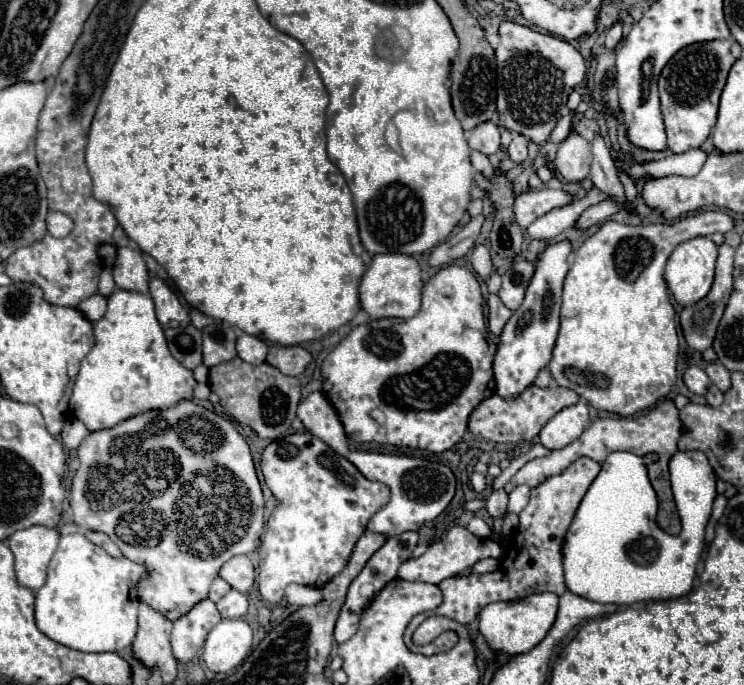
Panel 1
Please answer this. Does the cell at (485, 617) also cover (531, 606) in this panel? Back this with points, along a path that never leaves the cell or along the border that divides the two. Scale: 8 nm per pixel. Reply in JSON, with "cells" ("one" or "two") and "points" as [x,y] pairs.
{"cells":"one","points":[[509,612]]}

